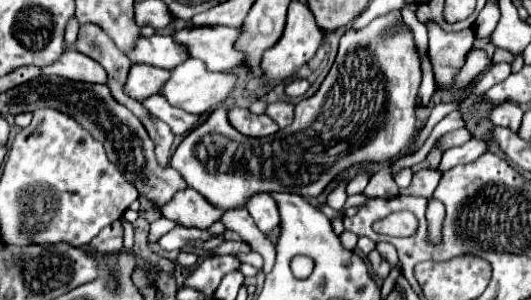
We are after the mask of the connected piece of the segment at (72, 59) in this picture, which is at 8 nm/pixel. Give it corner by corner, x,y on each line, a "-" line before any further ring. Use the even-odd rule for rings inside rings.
65,50
63,56
43,68
43,74
49,74
49,76
63,76
63,78
69,78
69,80
77,80
77,82
91,82
91,84
107,84
107,74
105,74
105,68
91,60
89,56
77,52
77,50

